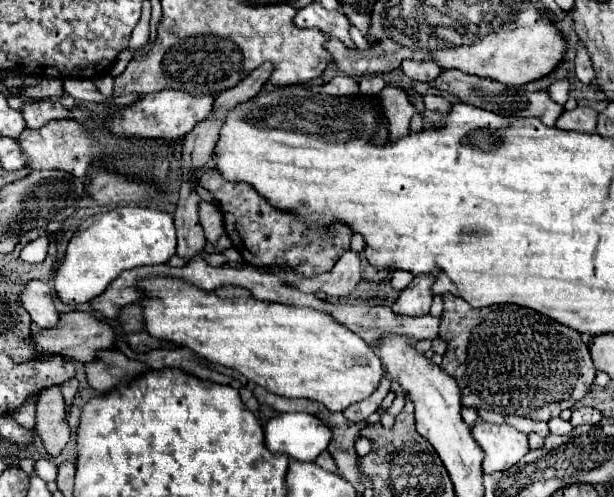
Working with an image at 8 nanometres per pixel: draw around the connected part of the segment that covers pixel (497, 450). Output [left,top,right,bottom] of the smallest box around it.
[472,422,530,474]

